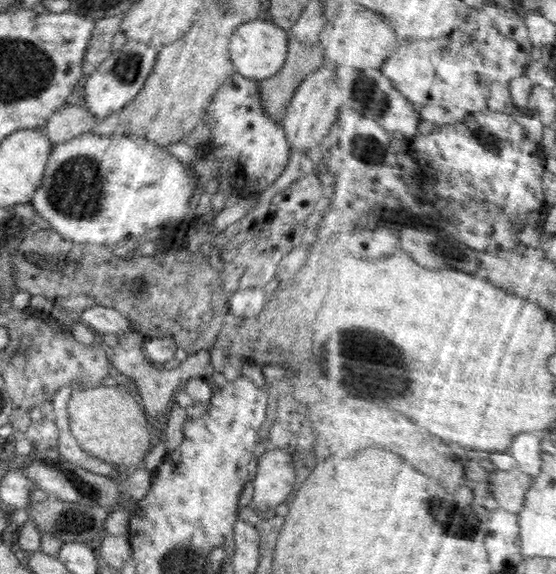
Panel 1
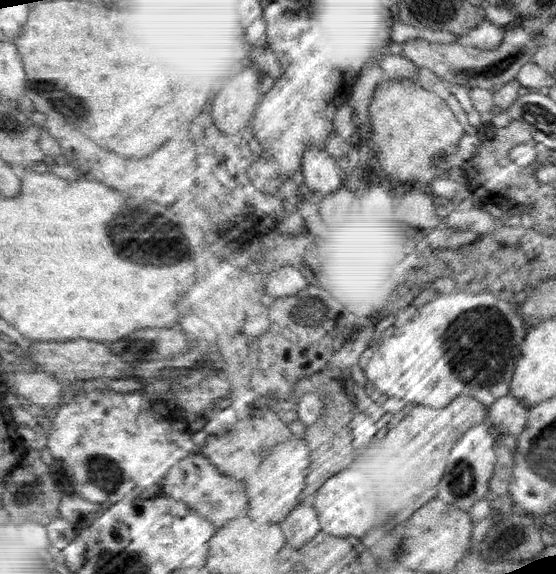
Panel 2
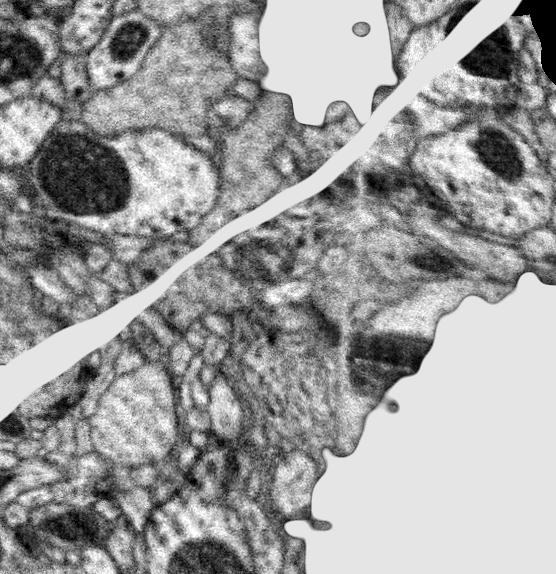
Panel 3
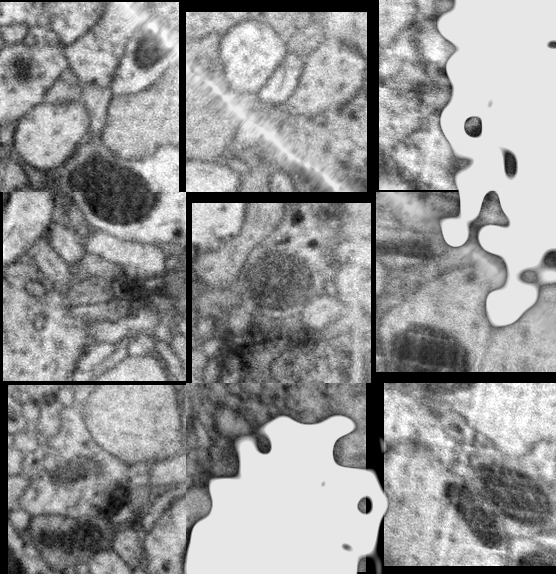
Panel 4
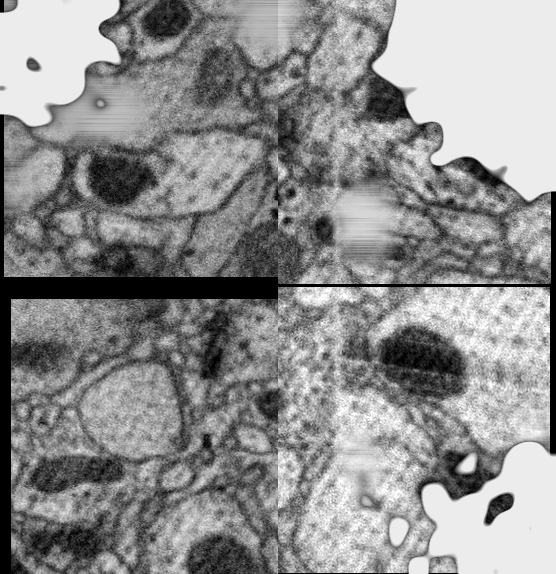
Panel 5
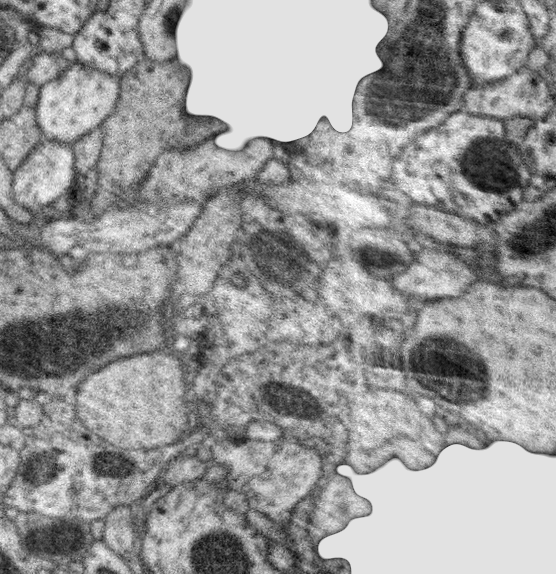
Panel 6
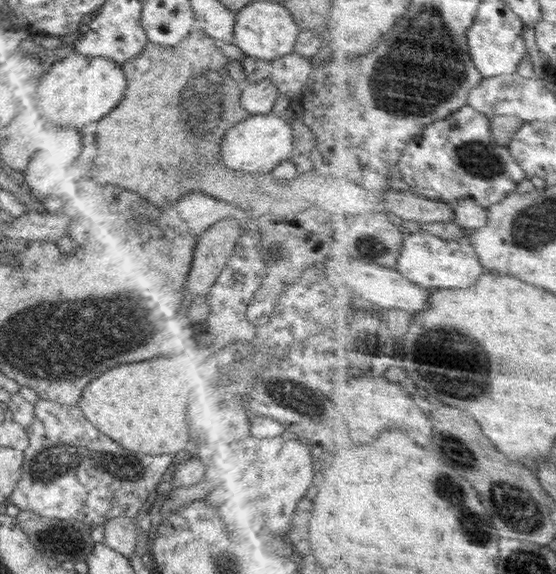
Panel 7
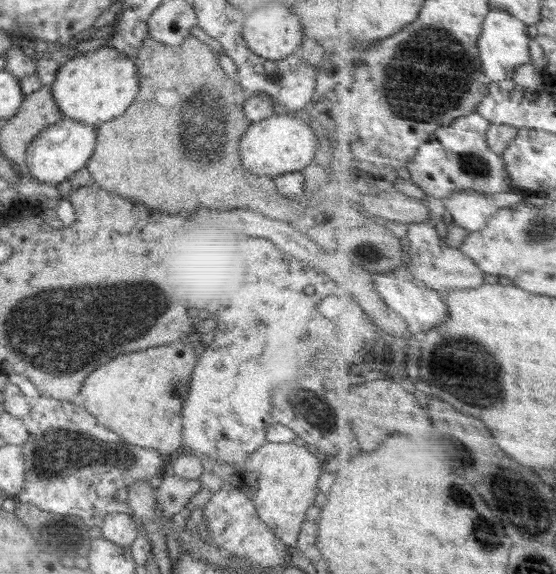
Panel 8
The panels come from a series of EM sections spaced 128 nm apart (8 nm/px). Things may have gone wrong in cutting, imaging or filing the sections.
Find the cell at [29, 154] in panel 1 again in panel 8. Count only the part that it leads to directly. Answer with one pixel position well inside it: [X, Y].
[96, 87]

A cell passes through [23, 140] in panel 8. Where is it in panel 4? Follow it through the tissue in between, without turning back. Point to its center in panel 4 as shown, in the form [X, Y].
[8, 174]

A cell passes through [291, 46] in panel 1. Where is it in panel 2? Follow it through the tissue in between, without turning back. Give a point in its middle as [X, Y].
[328, 440]

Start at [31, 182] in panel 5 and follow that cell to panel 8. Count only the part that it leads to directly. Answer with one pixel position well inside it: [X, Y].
[59, 151]

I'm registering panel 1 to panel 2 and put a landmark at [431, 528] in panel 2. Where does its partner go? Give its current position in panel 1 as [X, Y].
[185, 8]

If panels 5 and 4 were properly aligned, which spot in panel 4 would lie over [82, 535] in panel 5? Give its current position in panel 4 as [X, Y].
[87, 532]

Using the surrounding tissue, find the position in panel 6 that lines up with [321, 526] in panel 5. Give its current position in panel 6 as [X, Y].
[331, 517]

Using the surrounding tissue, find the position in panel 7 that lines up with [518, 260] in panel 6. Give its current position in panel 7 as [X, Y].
[519, 248]

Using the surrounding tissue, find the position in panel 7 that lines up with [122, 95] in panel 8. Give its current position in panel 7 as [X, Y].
[119, 88]

